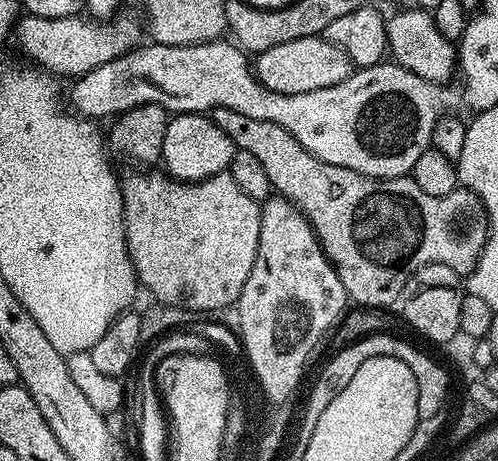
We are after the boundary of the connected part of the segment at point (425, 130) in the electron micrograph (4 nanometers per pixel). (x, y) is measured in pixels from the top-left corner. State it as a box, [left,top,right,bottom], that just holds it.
[67,41,453,178]

